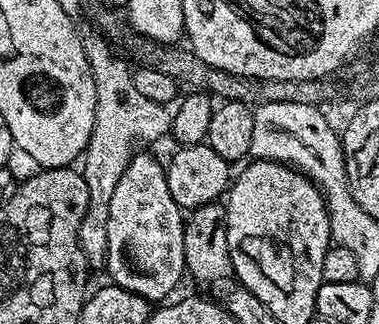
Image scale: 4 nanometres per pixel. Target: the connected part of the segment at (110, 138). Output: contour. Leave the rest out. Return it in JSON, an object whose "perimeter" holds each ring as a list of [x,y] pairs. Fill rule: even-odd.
{"perimeter":[[[83,22],[78,25],[78,29],[83,38],[89,70],[93,74],[93,86],[97,86],[93,134],[87,143],[87,151],[81,157],[85,186],[89,186],[89,206],[85,218],[79,224],[79,245],[88,265],[92,269],[102,269],[107,262],[109,202],[113,199],[113,190],[117,190],[117,182],[137,149],[140,146],[151,146],[147,144],[170,133],[172,113],[168,105],[152,102],[137,91],[137,86],[133,86],[132,65],[114,47],[109,46],[107,40],[97,38],[94,25]]]}

